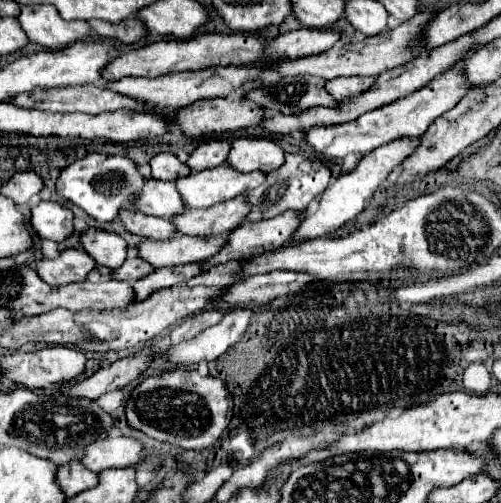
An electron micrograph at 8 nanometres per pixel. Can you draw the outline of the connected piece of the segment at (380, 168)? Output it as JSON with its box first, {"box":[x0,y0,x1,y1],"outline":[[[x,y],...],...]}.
{"box":[293,139,419,241],"outline":[[[397,139],[397,141],[391,141],[389,145],[377,147],[375,151],[367,153],[353,171],[341,175],[331,187],[327,187],[327,191],[321,195],[319,209],[317,209],[313,215],[307,215],[307,217],[303,219],[303,223],[299,225],[299,229],[297,229],[295,235],[293,235],[293,241],[307,241],[307,239],[325,237],[329,231],[335,231],[335,229],[341,227],[345,221],[351,221],[357,213],[363,211],[365,201],[373,195],[373,191],[379,187],[379,183],[381,183],[395,167],[399,167],[399,165],[409,157],[409,153],[413,153],[413,149],[417,149],[417,145],[419,145],[419,139],[417,139],[415,143],[411,143],[409,139]]]}

